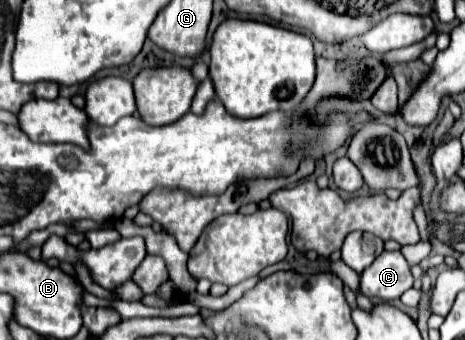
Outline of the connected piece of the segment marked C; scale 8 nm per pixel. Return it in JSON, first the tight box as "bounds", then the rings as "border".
{"bounds":[360,250,414,302],"border":[[[384,250],[362,274],[360,274],[360,290],[368,298],[376,298],[380,302],[390,302],[400,298],[408,288],[412,288],[414,278],[410,272],[410,264],[400,252]]]}

